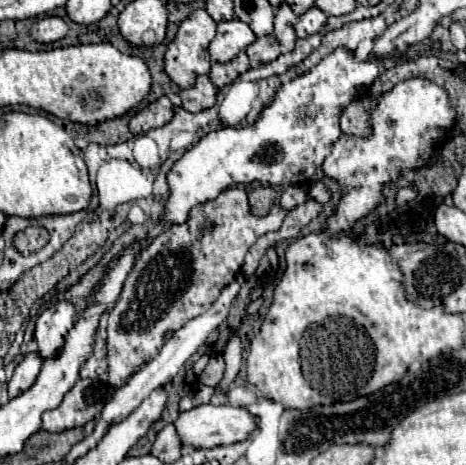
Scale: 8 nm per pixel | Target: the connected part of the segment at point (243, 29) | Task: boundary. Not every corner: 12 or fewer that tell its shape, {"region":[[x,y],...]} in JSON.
{"region":[[240,19],[220,21],[212,61],[226,63],[256,35]]}

